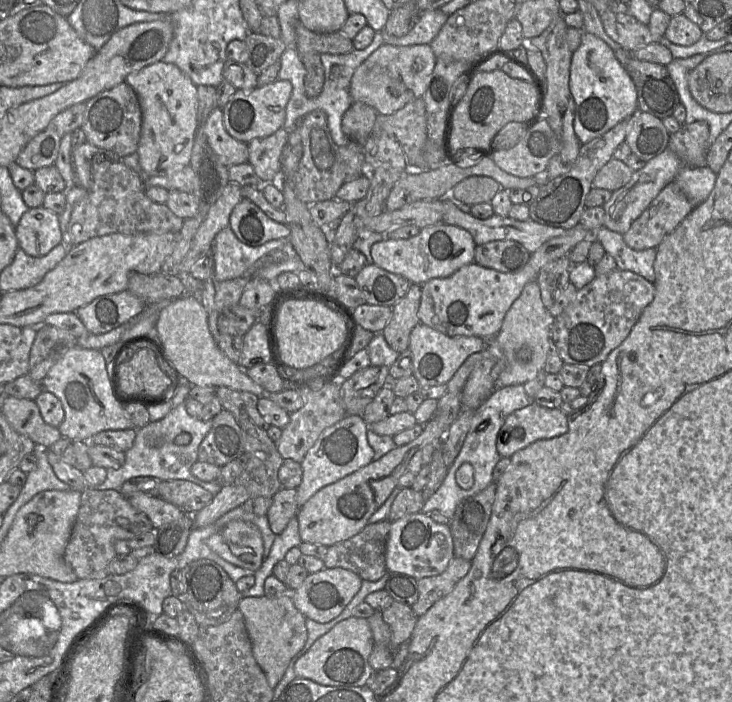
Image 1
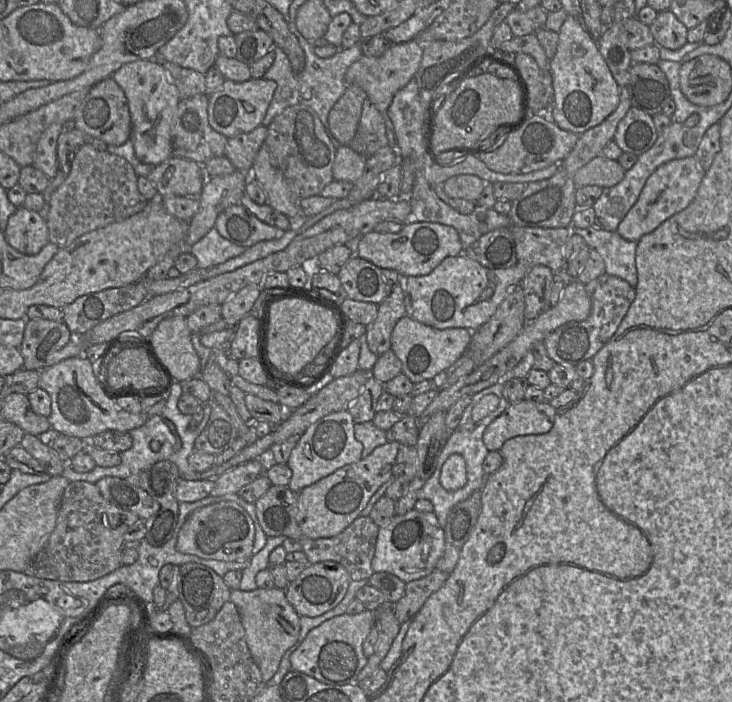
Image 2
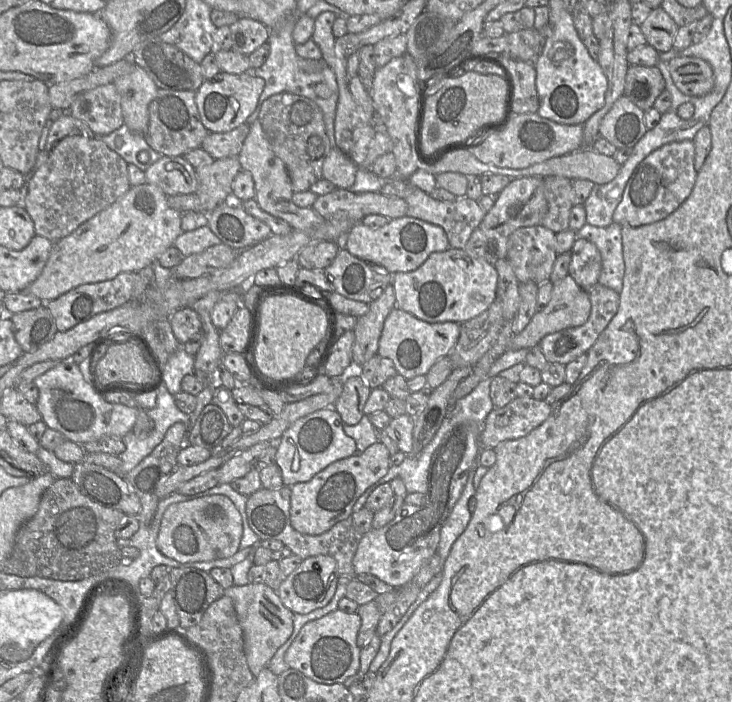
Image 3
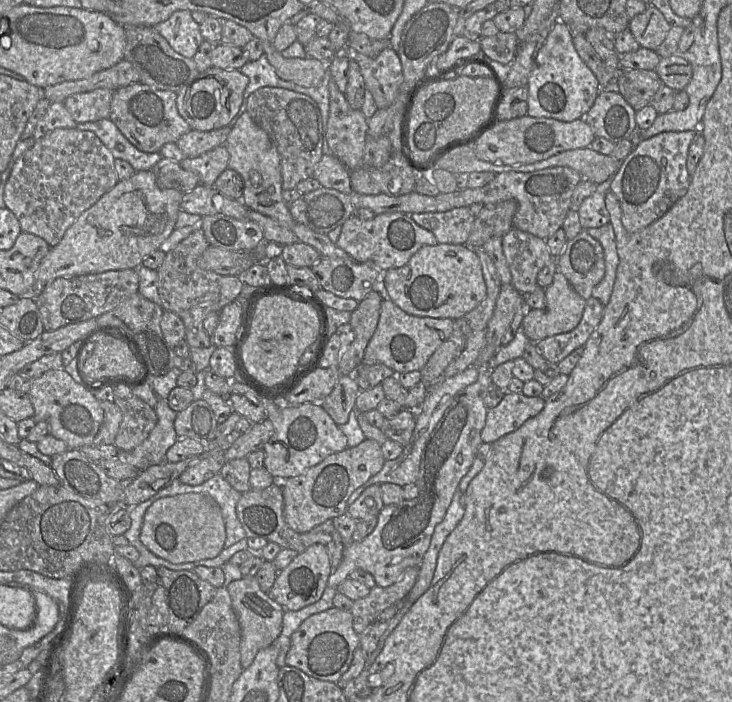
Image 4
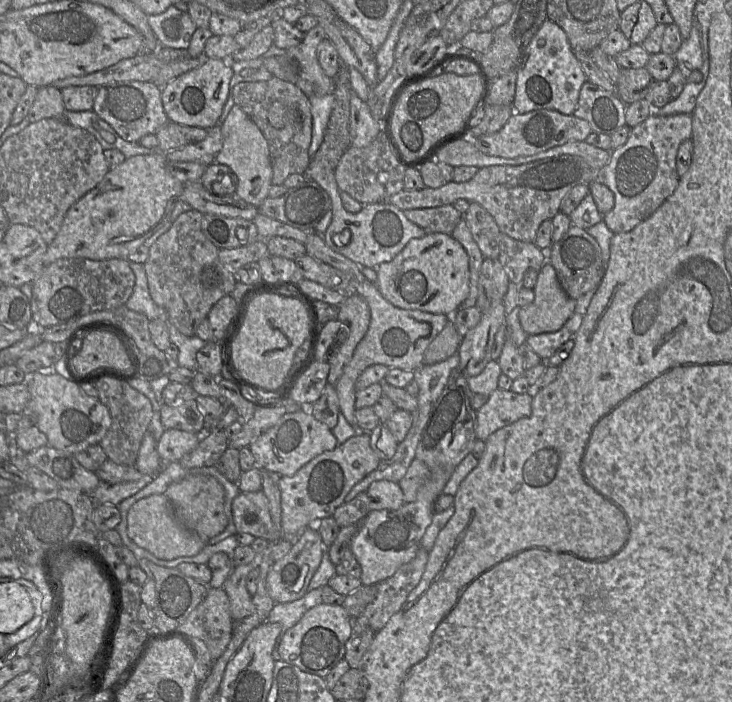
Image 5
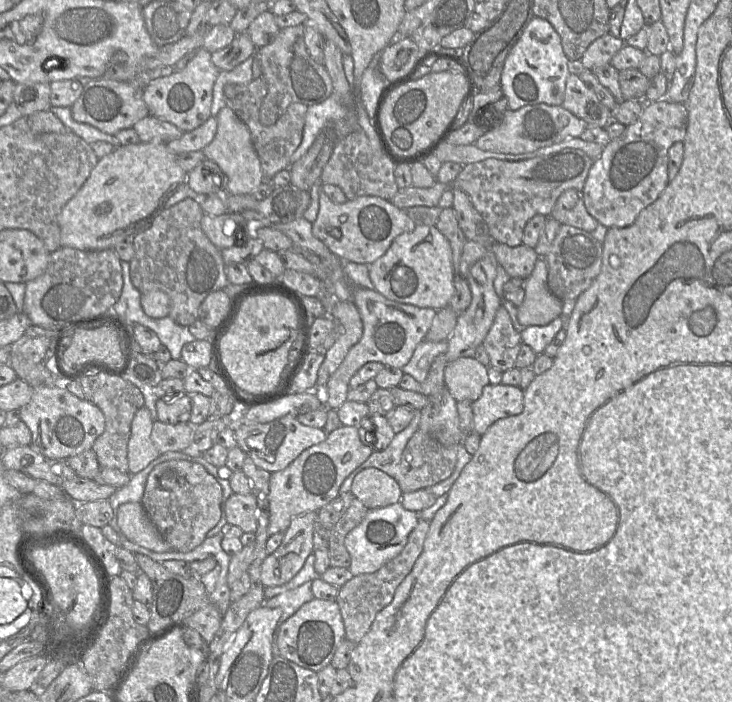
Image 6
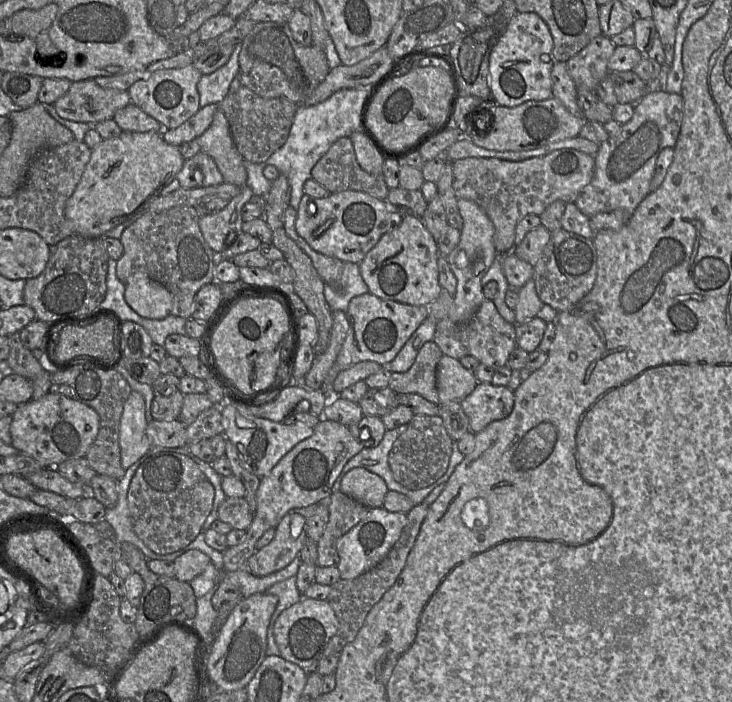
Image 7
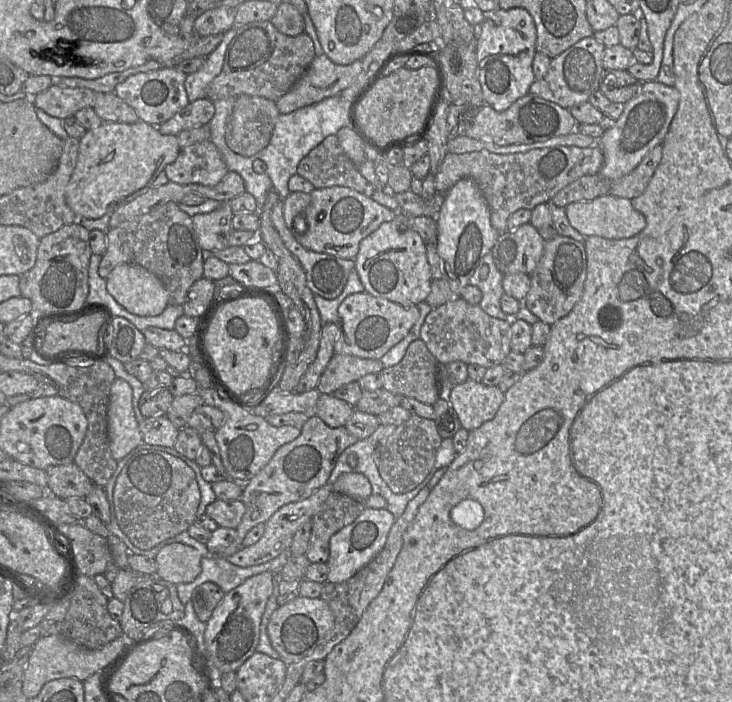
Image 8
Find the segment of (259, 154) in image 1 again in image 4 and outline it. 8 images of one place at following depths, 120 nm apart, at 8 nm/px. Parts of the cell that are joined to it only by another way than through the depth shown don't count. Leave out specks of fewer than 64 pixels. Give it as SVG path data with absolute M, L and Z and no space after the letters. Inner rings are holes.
M236 118L226 127L199 131L191 129L176 142L177 146L184 153L186 158L198 157L218 146L225 145Z

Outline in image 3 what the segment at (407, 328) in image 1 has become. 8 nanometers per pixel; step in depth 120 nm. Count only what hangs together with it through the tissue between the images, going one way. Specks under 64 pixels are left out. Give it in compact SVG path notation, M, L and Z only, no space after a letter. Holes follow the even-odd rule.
M390 284L379 298L369 304L368 312L357 319L354 328L355 342L352 349L354 365L362 366L377 355L384 322L395 307L395 290Z

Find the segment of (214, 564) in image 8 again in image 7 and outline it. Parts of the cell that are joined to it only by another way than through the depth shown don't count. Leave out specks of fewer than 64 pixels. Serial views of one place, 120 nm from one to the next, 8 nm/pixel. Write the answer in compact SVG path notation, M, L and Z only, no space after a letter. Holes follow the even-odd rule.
M297 556L284 569L268 576L258 577L249 572L237 570L233 572L225 571L224 579L229 579L233 584L235 584L242 597L249 597L253 594L266 592L267 589L275 583L295 577L301 564L302 562Z

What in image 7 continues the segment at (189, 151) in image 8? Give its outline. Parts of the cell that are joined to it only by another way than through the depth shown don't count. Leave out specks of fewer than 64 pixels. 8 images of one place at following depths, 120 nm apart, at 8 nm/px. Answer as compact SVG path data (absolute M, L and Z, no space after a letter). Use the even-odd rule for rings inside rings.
M202 151L184 161L176 178L183 188L214 186L224 182L215 161Z

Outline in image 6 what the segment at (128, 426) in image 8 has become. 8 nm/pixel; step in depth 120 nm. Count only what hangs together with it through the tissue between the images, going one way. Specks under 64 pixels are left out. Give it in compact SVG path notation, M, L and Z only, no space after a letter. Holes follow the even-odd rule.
M147 407L140 408L131 423L127 445L128 473L133 475L145 469L160 456L151 440L153 420Z

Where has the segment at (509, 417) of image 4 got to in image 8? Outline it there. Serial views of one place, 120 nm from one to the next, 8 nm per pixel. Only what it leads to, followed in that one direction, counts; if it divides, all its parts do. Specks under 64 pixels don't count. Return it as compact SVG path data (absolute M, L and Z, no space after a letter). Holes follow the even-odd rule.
M468 378L454 385L445 396L454 408L461 426L471 431L494 418L505 393L498 386L485 385Z

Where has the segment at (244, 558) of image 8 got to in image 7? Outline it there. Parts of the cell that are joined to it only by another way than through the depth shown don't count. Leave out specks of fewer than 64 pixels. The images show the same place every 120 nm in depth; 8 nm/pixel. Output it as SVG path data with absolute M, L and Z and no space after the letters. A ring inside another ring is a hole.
M319 505L291 509L275 527L273 540L257 550L246 563L246 572L263 577L288 566L305 545L309 519L316 514Z

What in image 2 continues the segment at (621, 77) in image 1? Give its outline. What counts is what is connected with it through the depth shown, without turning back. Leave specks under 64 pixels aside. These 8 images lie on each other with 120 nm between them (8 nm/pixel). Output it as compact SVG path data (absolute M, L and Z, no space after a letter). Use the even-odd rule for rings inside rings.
M568 15L558 34L558 46L550 64L554 91L551 120L561 129L580 136L617 109L620 90L598 49L597 40L576 18Z

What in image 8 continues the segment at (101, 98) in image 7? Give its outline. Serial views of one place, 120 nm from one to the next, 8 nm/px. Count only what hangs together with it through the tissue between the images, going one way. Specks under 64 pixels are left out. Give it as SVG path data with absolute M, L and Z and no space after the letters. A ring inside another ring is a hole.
M54 84L47 90L31 96L32 102L52 117L59 119L73 118L74 114L84 108L92 108L97 92L87 88L61 87Z

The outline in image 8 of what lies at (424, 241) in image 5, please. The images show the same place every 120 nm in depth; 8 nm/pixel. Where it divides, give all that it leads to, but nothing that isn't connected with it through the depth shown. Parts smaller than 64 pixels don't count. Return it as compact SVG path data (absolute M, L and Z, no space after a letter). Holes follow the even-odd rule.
M405 214L396 215L393 220L382 223L364 238L359 244L354 263L365 292L375 297L408 307L425 301L430 293L432 277L426 244L417 232L407 226Z

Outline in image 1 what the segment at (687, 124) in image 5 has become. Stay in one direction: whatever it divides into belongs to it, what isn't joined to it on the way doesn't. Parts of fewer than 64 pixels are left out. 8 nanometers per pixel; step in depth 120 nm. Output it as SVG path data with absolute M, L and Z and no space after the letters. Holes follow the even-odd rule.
M670 182L622 235L623 240L633 250L656 249L693 208L686 195Z

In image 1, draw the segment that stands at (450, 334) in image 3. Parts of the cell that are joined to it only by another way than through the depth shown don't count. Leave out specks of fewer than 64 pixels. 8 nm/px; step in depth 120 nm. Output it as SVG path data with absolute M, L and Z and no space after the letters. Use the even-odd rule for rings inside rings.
M422 323L417 324L410 334L408 351L412 360L413 373L420 387L447 385L467 358L482 352L486 341L474 336L450 337Z

